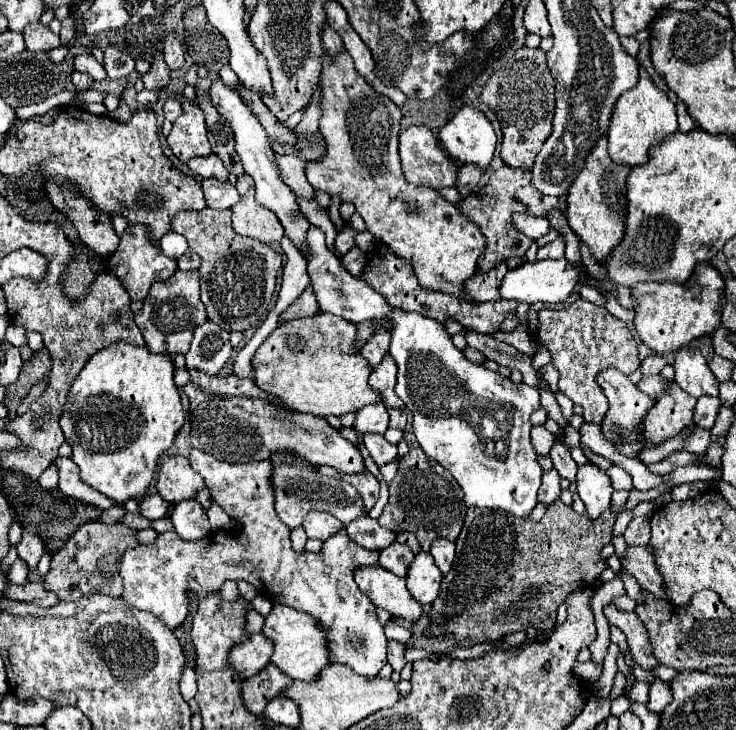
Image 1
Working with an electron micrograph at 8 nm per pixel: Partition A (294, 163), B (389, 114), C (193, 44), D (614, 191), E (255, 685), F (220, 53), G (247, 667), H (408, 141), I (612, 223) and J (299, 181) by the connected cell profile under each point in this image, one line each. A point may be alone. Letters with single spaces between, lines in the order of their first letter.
A J
B
C F
D I
E
G
H

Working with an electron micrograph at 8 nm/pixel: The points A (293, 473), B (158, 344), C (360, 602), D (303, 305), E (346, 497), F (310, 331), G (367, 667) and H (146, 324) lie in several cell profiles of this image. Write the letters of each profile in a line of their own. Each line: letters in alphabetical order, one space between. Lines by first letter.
A E
B H
C G
D
F

